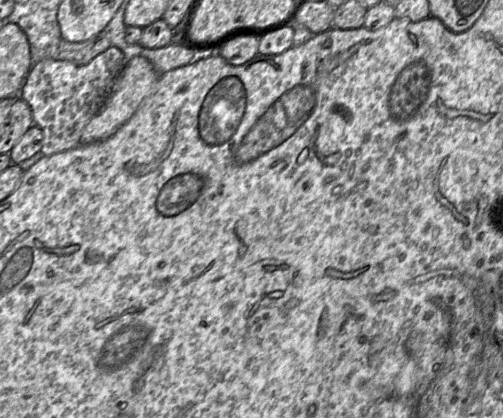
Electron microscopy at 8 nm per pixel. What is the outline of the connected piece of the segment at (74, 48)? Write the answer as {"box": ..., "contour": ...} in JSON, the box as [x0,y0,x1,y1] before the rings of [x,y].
{"box":[44,31,111,65],"contour":[[[101,31],[84,42],[69,42],[61,39],[55,45],[50,45],[44,54],[45,58],[69,61],[77,65],[89,63],[100,53],[111,46],[105,31]]]}

